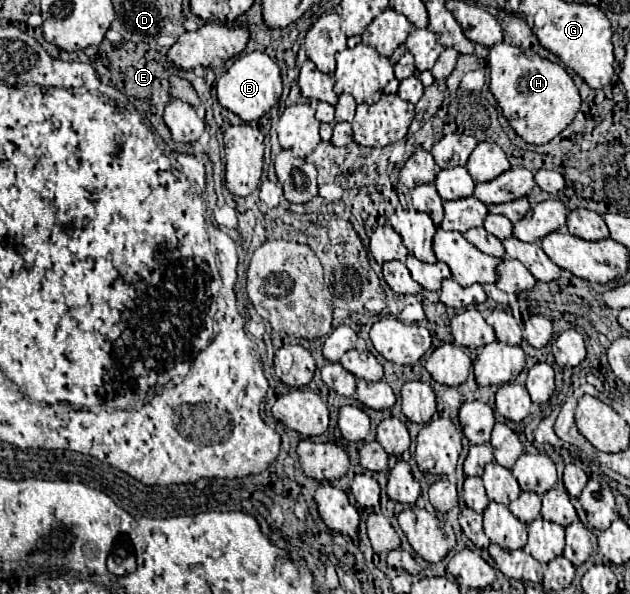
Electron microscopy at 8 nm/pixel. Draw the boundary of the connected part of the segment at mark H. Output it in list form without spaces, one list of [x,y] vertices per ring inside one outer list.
[[[497,42],[489,52],[489,90],[497,98],[503,114],[513,130],[529,144],[547,144],[561,134],[581,106],[579,90],[567,70],[533,50],[515,48],[507,42]]]

